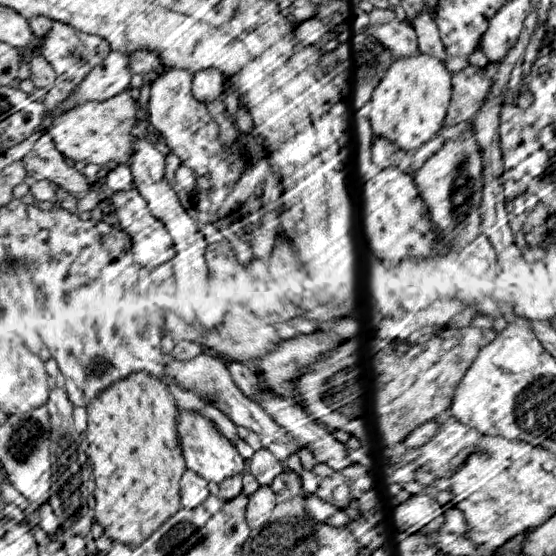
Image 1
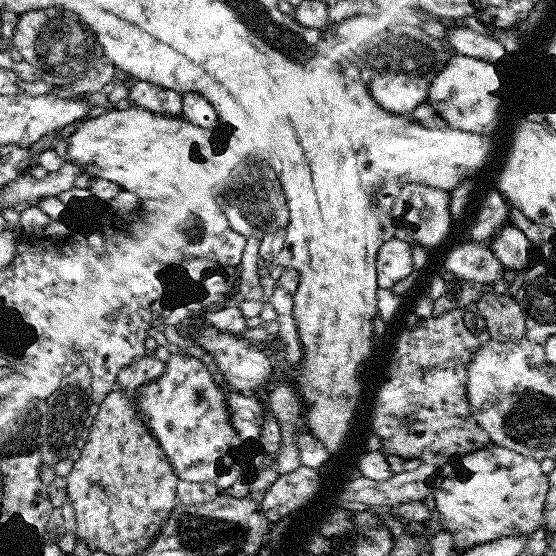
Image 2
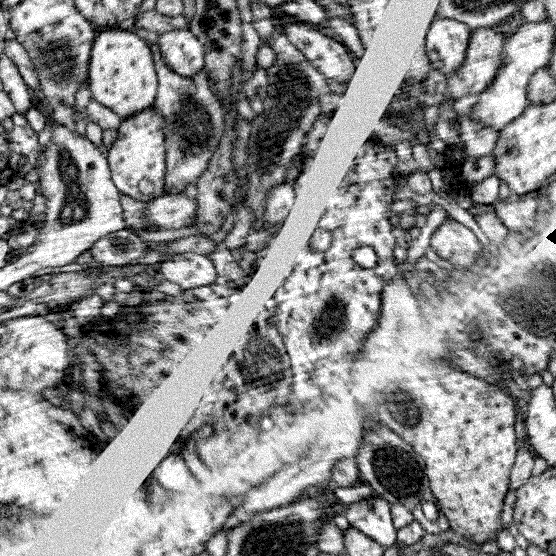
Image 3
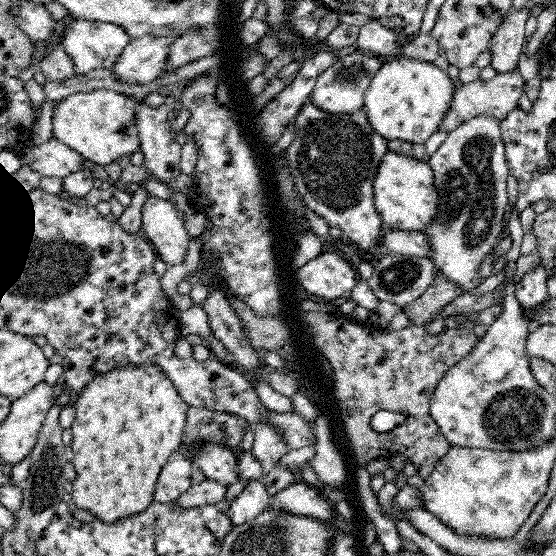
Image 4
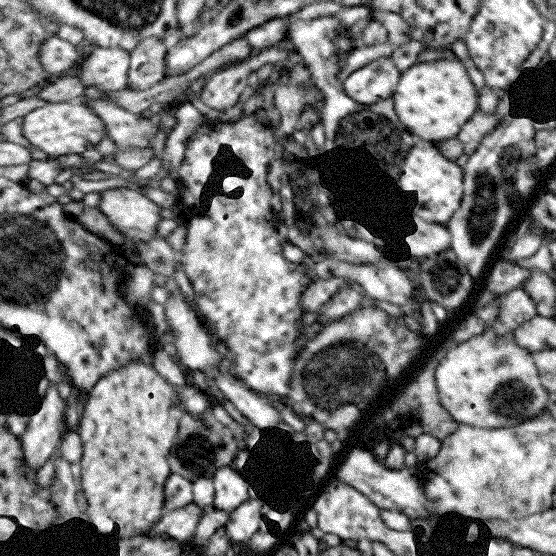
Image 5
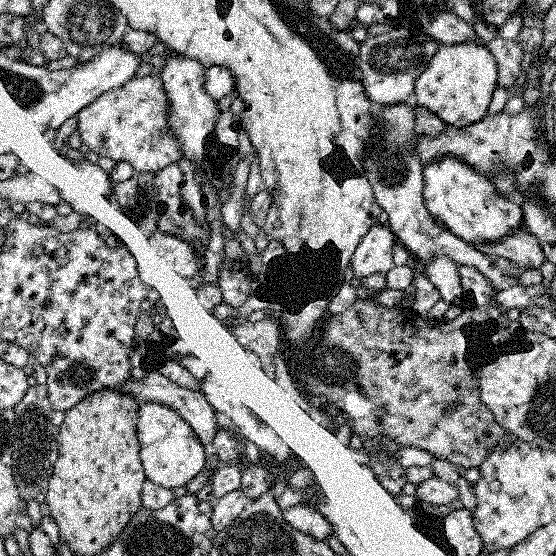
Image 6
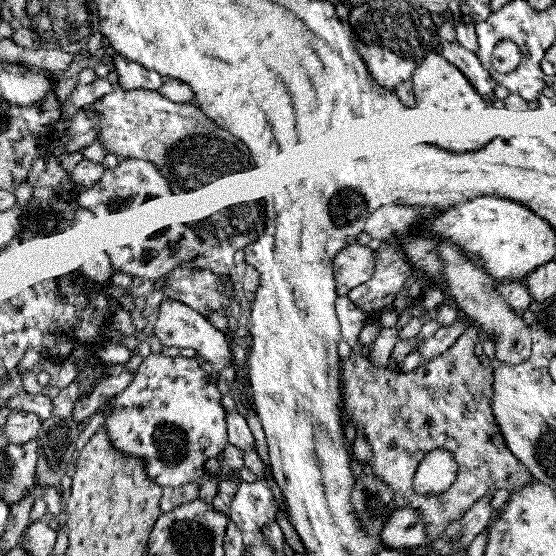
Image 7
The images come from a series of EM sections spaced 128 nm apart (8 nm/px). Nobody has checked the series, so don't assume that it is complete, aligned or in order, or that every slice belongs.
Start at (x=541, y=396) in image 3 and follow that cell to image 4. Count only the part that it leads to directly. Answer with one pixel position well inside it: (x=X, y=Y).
(x=15, y=438)

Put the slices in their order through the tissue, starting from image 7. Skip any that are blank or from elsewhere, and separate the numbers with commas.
7, 2, 6, 1, 4, 5, 3

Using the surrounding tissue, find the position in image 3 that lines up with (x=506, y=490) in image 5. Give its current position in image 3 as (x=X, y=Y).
(x=19, y=471)

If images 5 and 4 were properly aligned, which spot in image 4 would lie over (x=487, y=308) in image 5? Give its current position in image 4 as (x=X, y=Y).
(x=487, y=326)

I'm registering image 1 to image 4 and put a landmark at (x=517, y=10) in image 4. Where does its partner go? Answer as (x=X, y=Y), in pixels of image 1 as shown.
(x=516, y=9)

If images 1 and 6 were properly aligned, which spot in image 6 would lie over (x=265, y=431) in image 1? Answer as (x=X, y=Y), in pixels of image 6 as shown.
(x=231, y=438)

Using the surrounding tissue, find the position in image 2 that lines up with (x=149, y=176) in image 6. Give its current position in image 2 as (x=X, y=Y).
(x=160, y=203)

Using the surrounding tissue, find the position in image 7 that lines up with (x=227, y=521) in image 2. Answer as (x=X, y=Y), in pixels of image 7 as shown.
(x=201, y=519)

